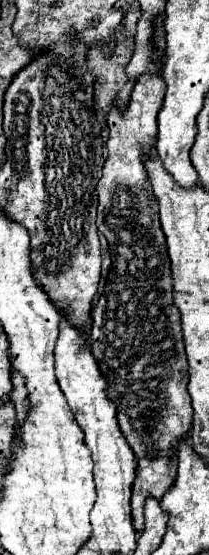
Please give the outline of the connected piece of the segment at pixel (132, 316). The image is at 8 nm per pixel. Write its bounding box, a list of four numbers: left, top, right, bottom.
[90,73,192,533]

